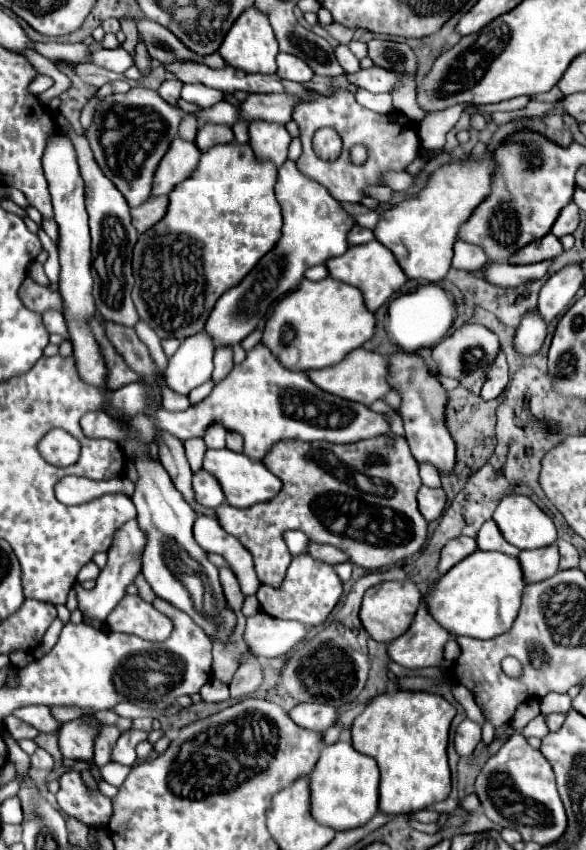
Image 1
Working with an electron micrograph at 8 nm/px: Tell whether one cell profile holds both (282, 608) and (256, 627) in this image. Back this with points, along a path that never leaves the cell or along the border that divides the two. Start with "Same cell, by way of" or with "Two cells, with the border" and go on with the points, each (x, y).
Two cells, with the border (260, 610), (263, 610), (266, 614), (272, 615), (274, 618), (277, 619), (291, 620), (294, 622), (302, 623), (304, 626), (306, 626), (308, 630)

